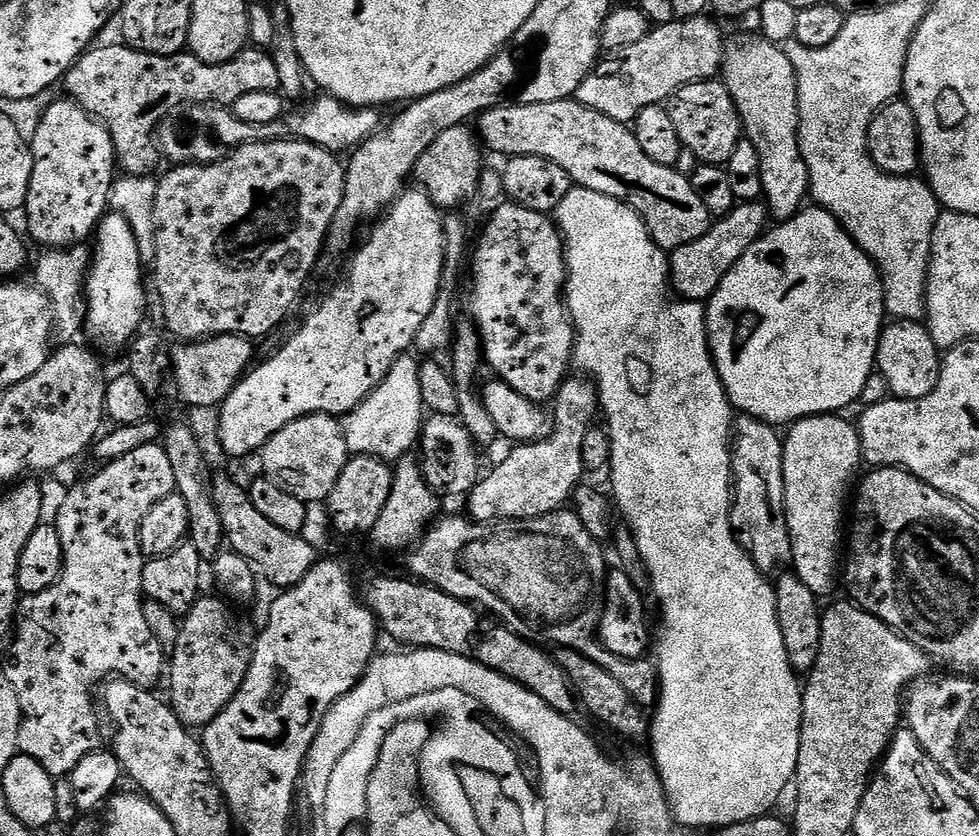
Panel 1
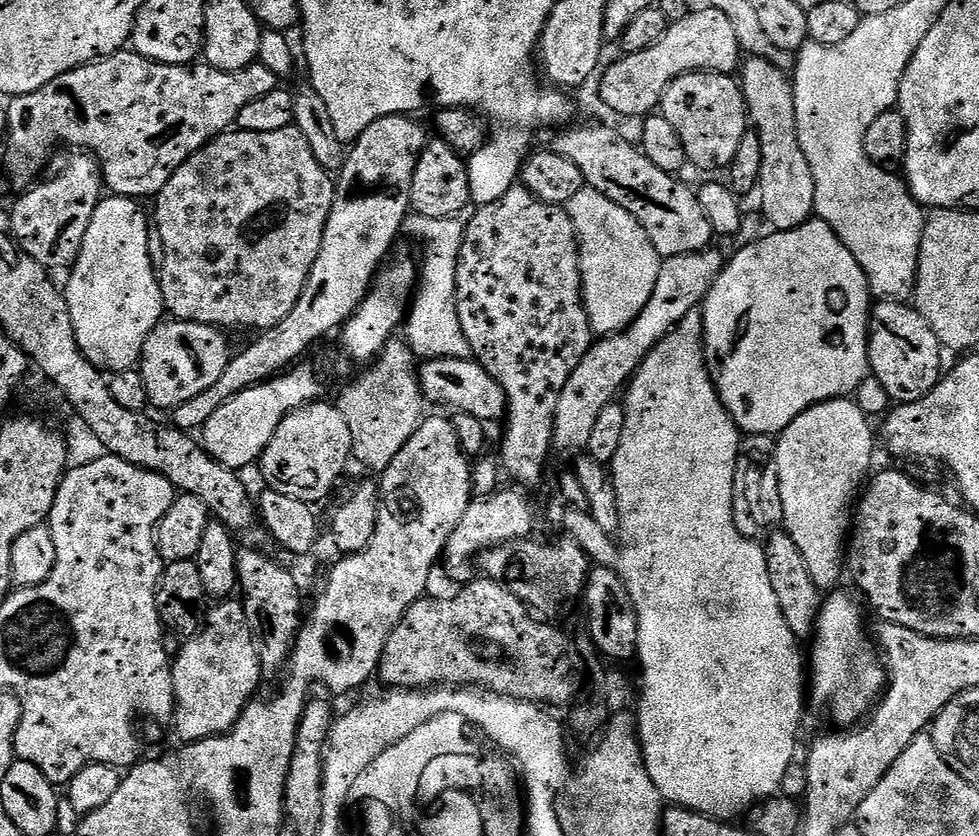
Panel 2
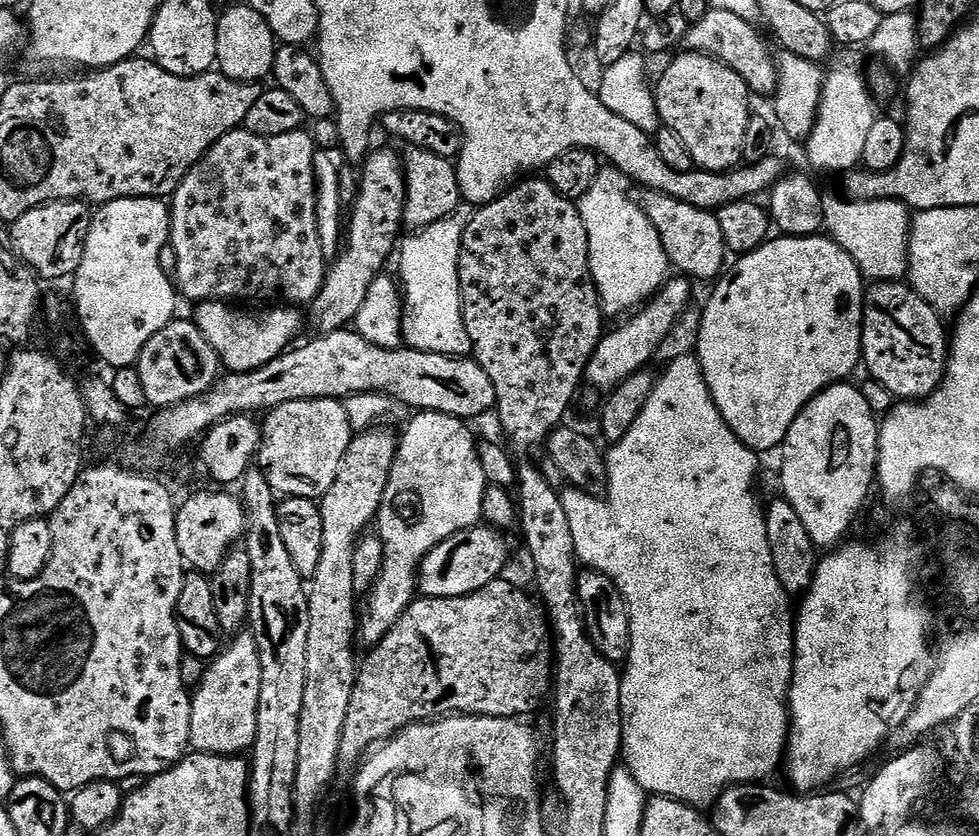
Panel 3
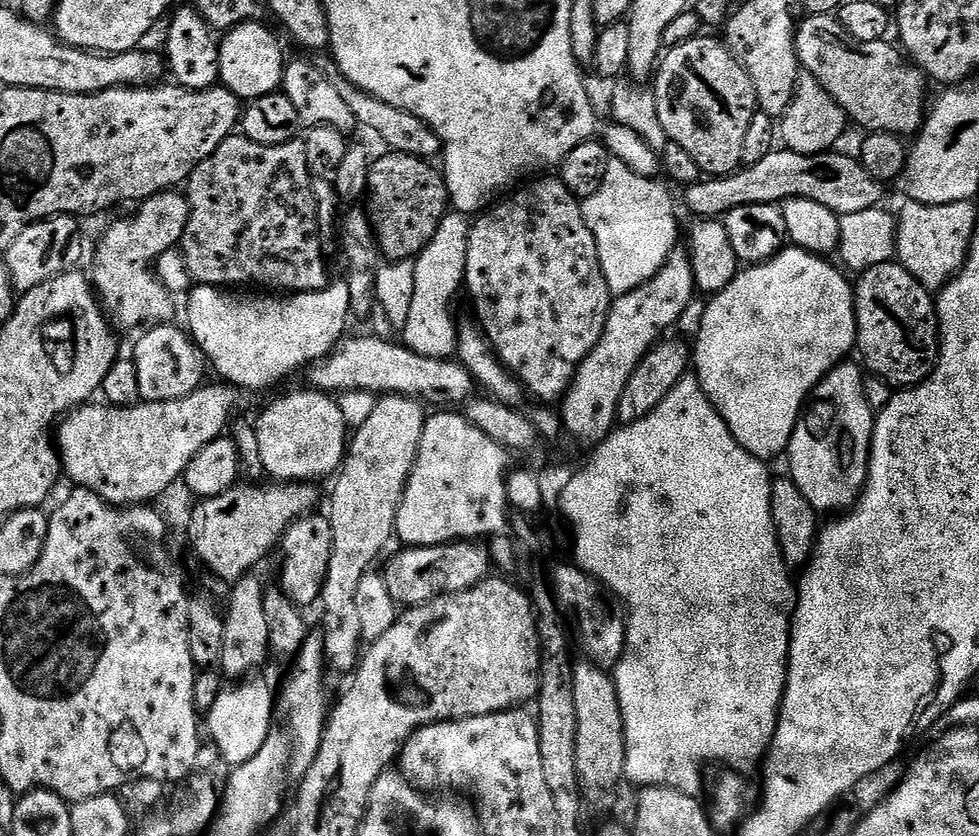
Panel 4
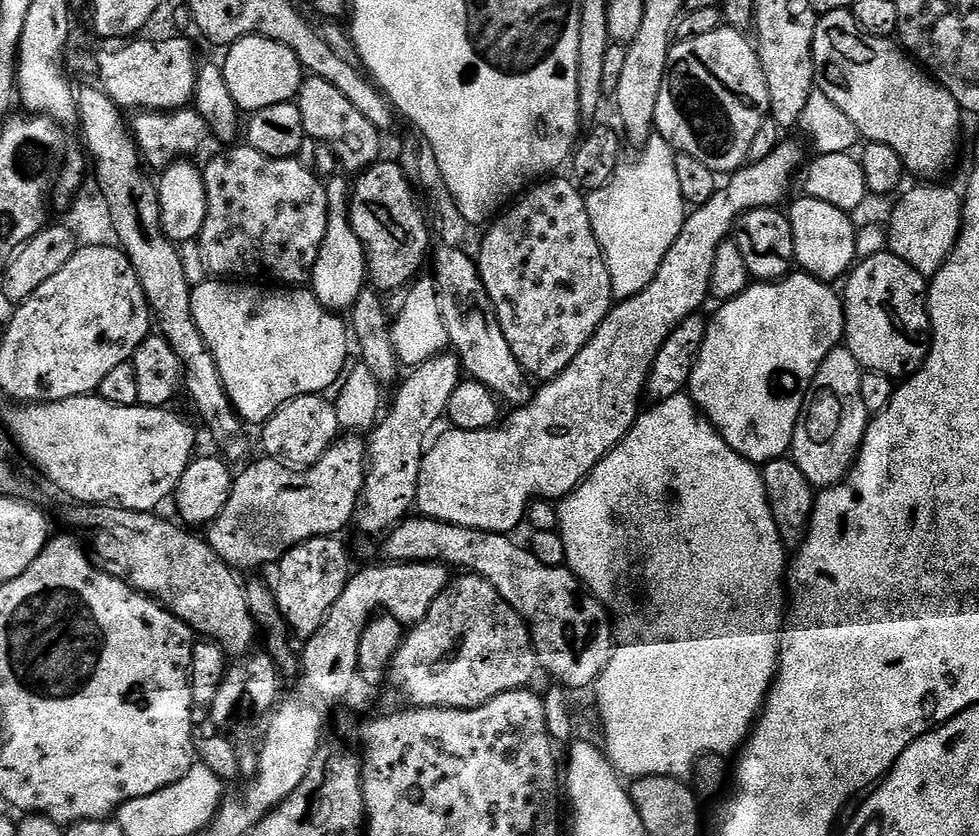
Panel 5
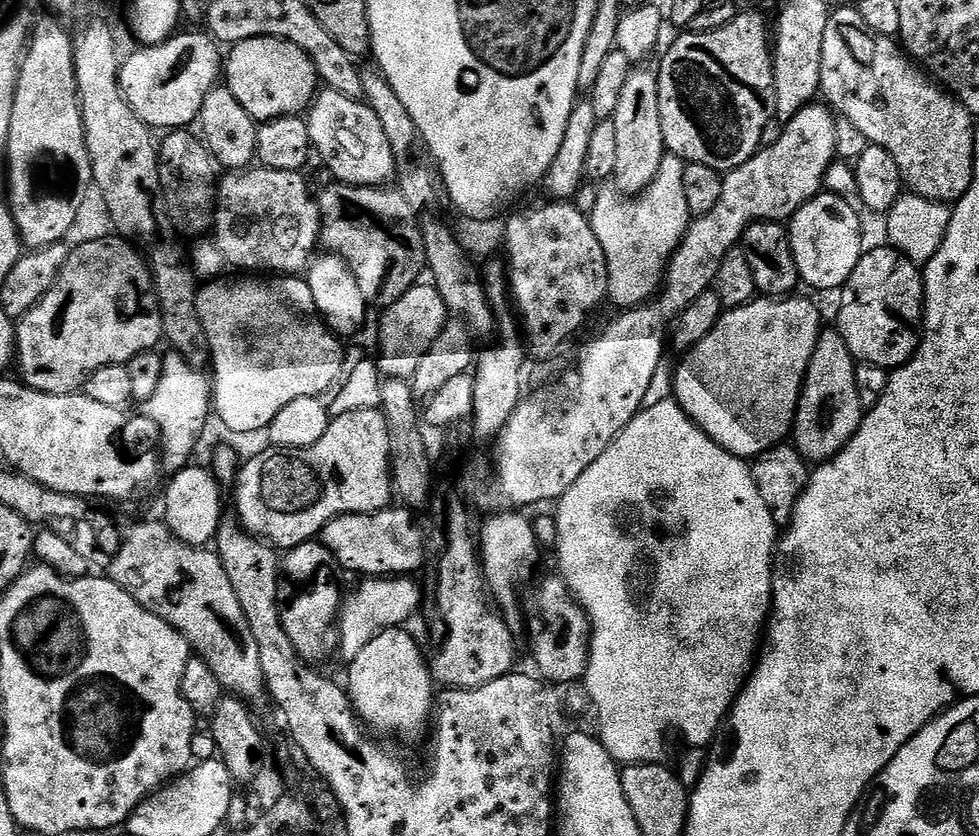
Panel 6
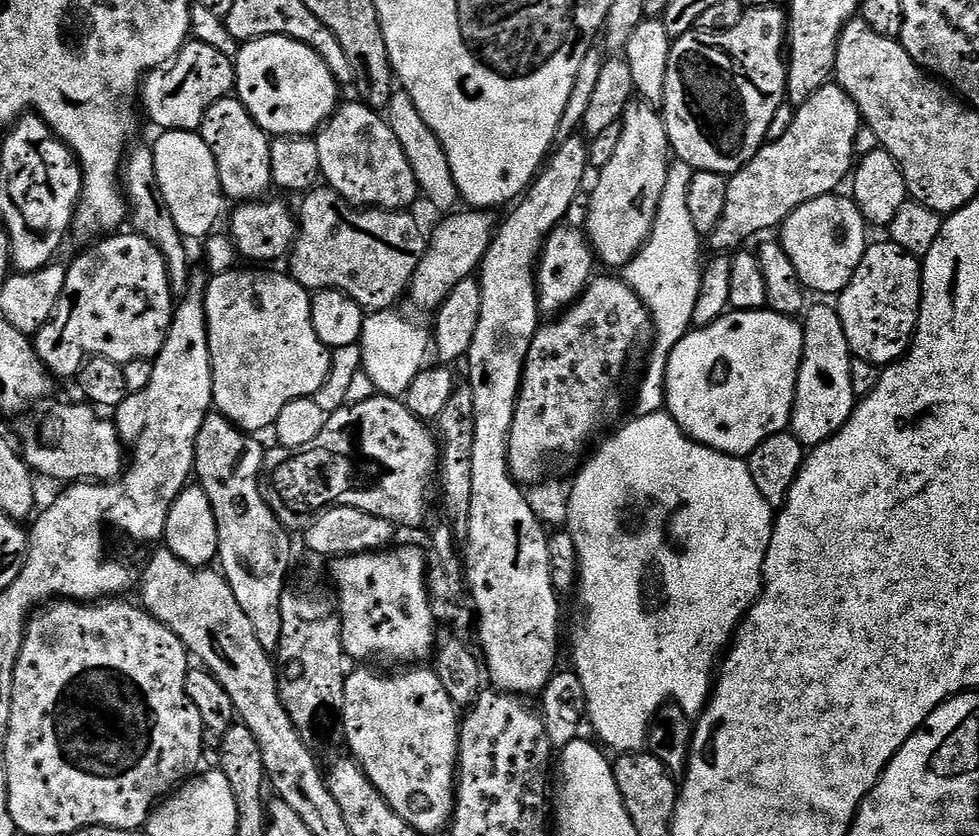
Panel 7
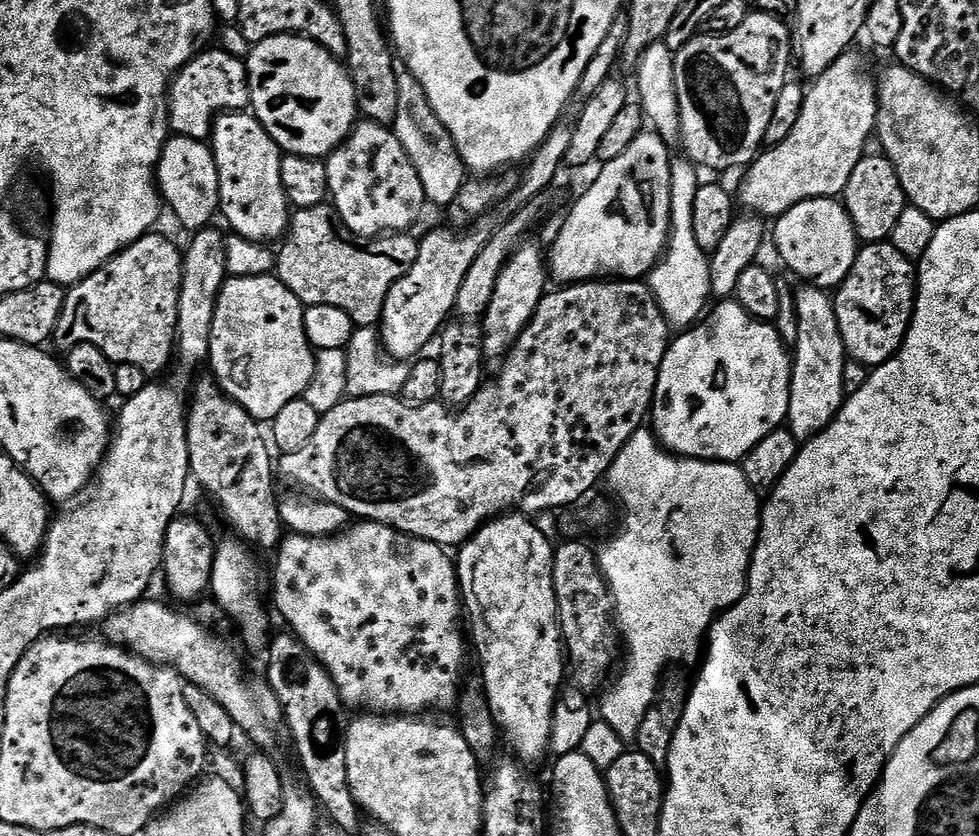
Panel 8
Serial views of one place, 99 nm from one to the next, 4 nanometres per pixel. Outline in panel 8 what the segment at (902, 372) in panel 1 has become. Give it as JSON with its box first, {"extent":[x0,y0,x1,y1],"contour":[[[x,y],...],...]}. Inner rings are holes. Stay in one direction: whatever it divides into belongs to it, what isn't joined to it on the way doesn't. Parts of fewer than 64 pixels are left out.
{"extent":[834,242,917,366],"contour":[[[890,242],[879,244],[865,243],[856,253],[856,261],[850,274],[840,287],[835,289],[834,303],[840,333],[844,339],[847,355],[851,359],[860,361],[865,366],[884,364],[891,360],[904,344],[904,335],[912,321],[912,311],[916,308],[917,269],[913,261],[907,260]]]}

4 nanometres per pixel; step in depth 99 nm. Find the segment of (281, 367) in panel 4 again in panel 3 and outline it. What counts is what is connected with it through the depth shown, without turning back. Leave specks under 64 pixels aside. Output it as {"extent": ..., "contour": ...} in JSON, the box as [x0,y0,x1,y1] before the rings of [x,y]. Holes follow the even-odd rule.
{"extent":[194,300,304,372],"contour":[[[205,300],[195,305],[194,323],[200,327],[206,342],[214,346],[221,365],[228,372],[253,372],[266,362],[274,362],[293,347],[304,320],[292,306],[268,306],[265,312],[247,312],[247,307],[233,306],[223,300]]]}

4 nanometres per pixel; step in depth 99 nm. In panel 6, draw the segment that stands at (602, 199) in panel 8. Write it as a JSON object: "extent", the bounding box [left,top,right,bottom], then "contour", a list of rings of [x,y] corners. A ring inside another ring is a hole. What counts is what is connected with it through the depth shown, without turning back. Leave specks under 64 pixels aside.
{"extent":[611,66,666,194],"contour":[[[648,66],[637,67],[630,78],[626,78],[622,98],[618,101],[618,110],[611,119],[614,122],[614,131],[618,134],[618,162],[614,184],[624,194],[639,194],[648,188],[666,155],[660,113],[660,77],[655,67],[644,67]]]}

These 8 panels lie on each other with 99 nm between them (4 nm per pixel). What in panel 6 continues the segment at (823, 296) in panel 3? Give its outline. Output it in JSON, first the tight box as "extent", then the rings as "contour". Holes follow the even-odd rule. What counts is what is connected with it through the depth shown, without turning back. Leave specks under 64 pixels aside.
{"extent":[674,294,822,458],"contour":[[[793,294],[787,298],[757,298],[748,304],[743,304],[740,308],[727,309],[714,326],[714,330],[710,330],[710,334],[706,334],[706,338],[702,338],[702,342],[698,342],[698,346],[681,359],[684,361],[681,362],[680,369],[676,372],[674,399],[680,403],[682,410],[711,440],[718,442],[718,446],[722,446],[730,454],[741,458],[758,457],[776,445],[785,443],[793,431],[796,422],[796,407],[804,389],[804,379],[808,373],[810,358],[814,358],[814,350],[818,346],[818,338],[822,331],[819,310],[810,301],[799,300],[798,297],[799,295]]]}

